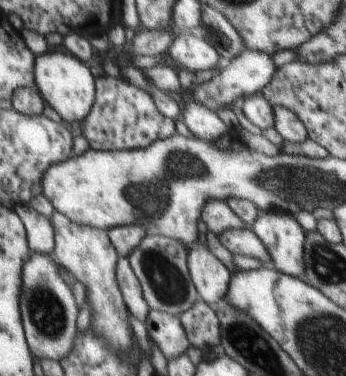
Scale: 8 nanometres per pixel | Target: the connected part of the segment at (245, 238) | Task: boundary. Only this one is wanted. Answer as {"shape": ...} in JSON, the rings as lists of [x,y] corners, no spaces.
{"shape":[[[230,228],[219,236],[211,237],[218,238],[234,257],[248,256],[258,260],[262,265],[272,266],[271,257],[264,243],[251,228]]]}

